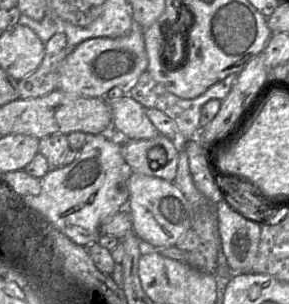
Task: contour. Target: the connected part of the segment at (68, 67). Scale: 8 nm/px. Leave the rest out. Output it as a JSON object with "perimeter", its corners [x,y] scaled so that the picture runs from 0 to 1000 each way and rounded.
{"perimeter":[[[467,82],[433,118],[336,122],[266,148],[208,214],[201,293],[284,319],[363,319],[367,306],[401,283],[460,283],[505,234],[509,217],[512,191],[491,95]]]}

